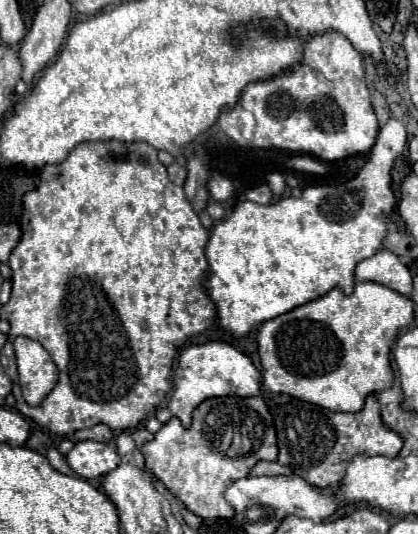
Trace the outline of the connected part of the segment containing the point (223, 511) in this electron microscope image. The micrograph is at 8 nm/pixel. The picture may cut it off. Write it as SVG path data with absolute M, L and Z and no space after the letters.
M261 396L209 398L195 408L191 428L183 428L177 418L171 418L151 442L141 446L141 454L145 456L145 468L151 470L193 514L201 518L231 518L235 512L223 498L223 492L233 480L245 478L259 460L277 460L277 432L273 428L273 416L269 416L269 406Z

